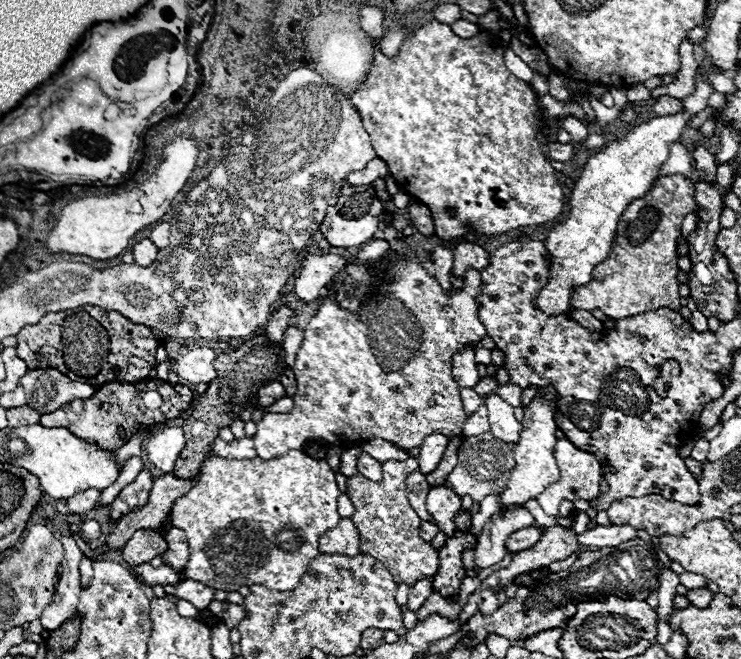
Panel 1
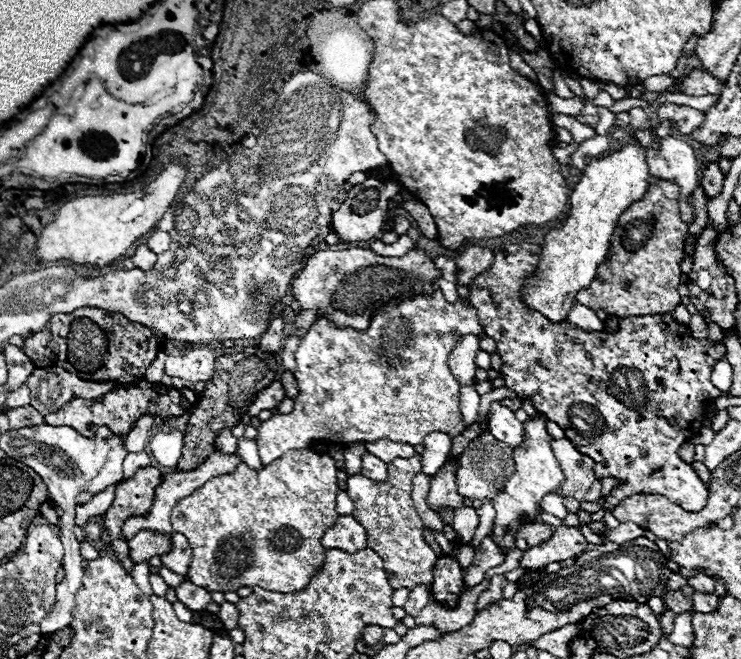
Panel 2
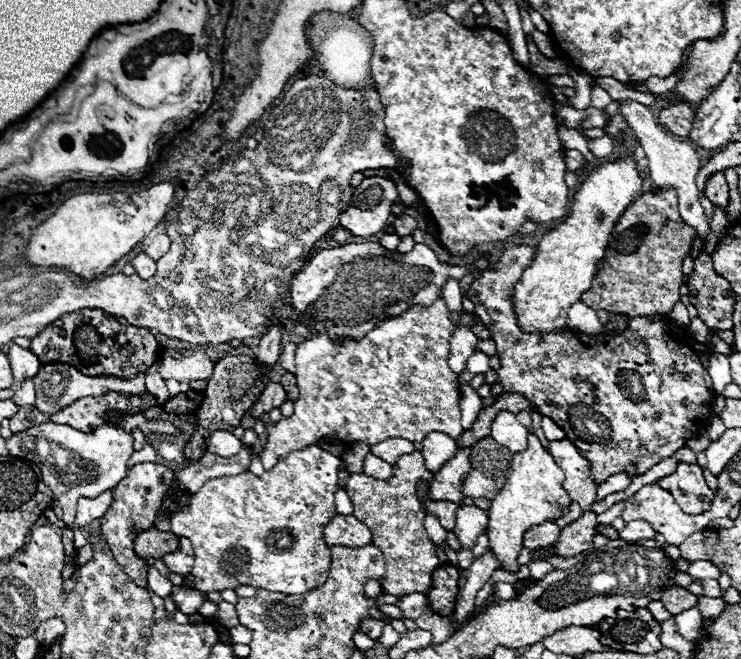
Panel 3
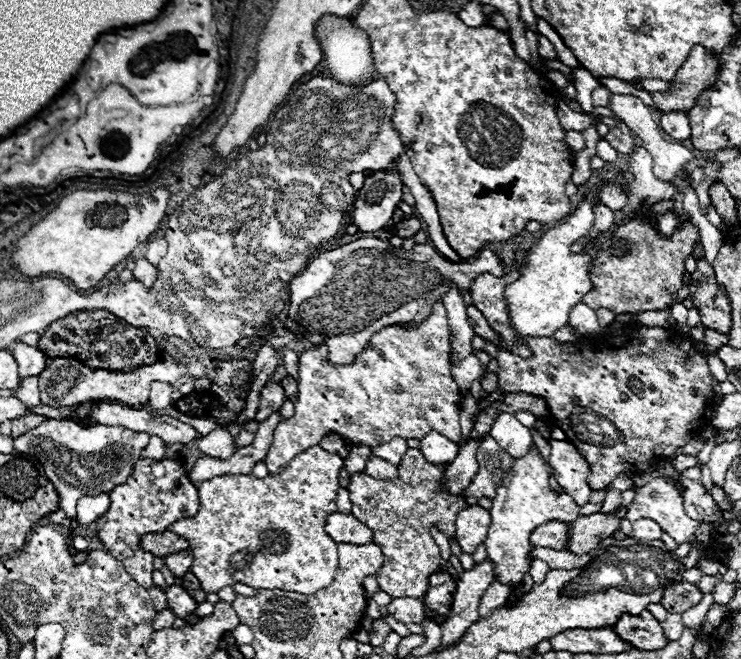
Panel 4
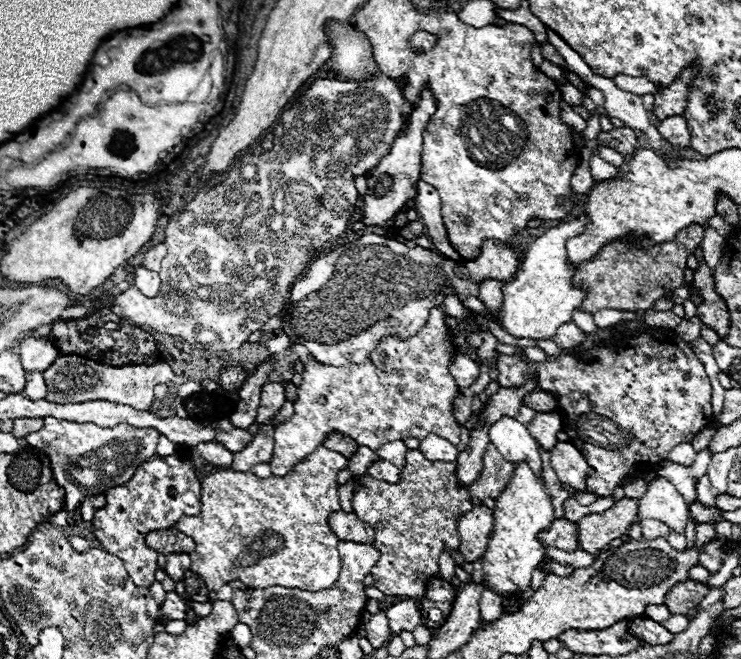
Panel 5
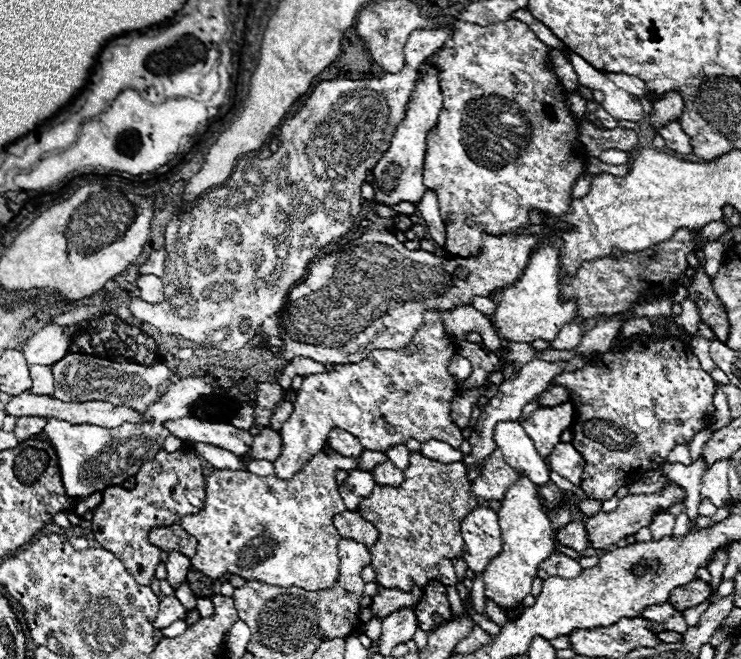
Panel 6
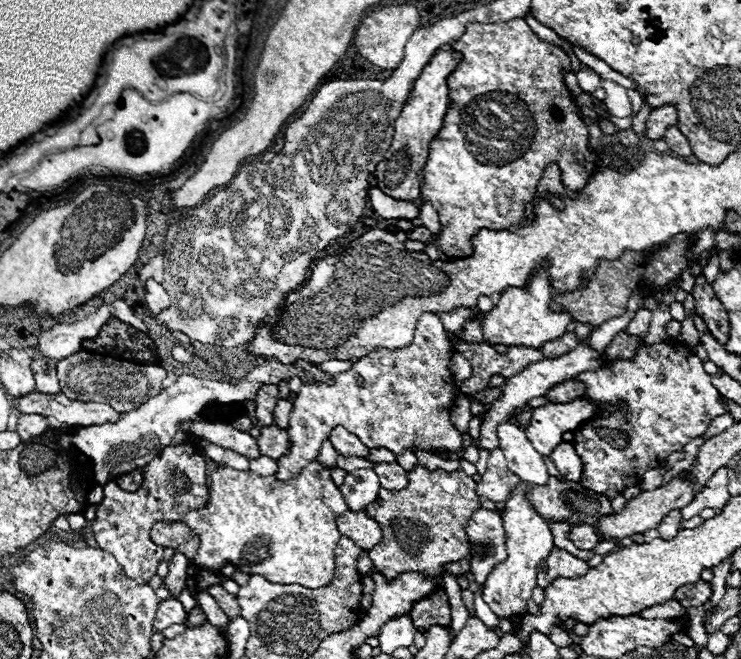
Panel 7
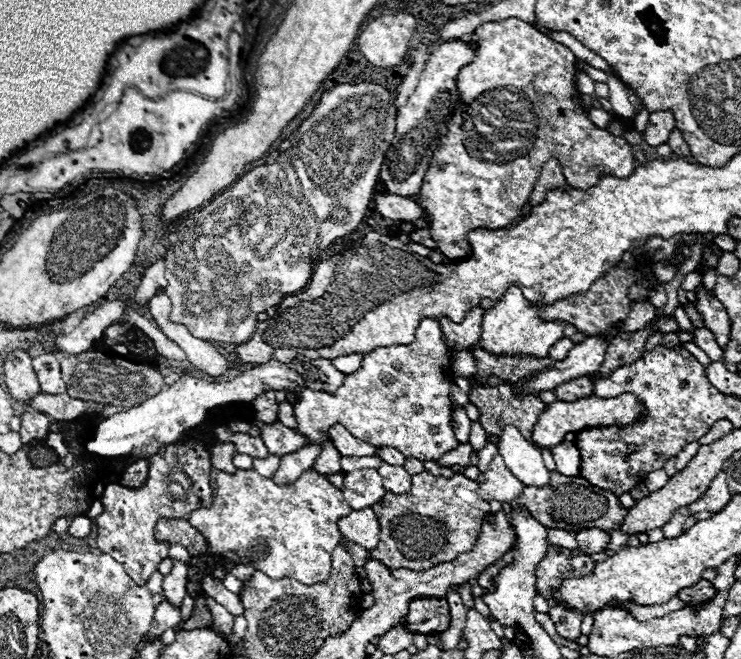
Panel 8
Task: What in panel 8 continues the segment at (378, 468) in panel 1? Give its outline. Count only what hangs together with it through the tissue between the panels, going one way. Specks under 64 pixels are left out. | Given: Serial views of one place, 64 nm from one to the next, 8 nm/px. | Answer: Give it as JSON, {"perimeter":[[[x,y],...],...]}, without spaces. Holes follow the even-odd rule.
{"perimeter":[[[382,462],[378,468],[378,474],[382,474],[382,482],[384,482],[388,492],[408,494],[412,488],[412,476],[402,466]]]}

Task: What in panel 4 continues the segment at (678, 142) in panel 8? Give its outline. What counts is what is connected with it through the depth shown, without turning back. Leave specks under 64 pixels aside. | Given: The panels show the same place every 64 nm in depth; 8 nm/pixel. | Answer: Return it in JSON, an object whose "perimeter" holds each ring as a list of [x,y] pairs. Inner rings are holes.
{"perimeter":[[[666,112],[660,118],[660,128],[672,140],[690,140],[690,122],[686,112]]]}

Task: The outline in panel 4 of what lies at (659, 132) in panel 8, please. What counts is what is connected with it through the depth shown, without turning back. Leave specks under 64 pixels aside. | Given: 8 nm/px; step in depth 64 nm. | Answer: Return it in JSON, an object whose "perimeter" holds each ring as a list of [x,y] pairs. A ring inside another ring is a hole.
{"perimeter":[[[694,46],[684,66],[676,72],[672,86],[666,92],[652,94],[656,110],[662,114],[690,110],[700,92],[716,82],[716,70],[716,58],[704,46]]]}

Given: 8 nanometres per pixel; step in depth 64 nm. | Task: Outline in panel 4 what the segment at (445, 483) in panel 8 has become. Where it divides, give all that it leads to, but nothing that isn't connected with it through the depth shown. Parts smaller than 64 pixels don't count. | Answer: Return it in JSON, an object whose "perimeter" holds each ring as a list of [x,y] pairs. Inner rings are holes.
{"perimeter":[[[408,448],[394,482],[382,482],[364,472],[352,474],[350,478],[348,490],[352,498],[352,514],[374,530],[374,544],[380,546],[384,554],[384,564],[376,572],[376,580],[380,590],[392,598],[422,598],[428,590],[430,574],[440,570],[442,558],[438,544],[430,534],[432,526],[442,530],[448,540],[456,538],[454,518],[460,510],[468,508],[468,504],[462,494],[454,496],[444,488],[444,470],[446,464],[430,464],[418,448]]]}

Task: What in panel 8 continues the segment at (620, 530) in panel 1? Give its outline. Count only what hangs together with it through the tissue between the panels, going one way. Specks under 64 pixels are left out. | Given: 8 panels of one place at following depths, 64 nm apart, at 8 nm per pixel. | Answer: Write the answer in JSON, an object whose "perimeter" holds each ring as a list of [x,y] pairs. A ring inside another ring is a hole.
{"perimeter":[[[686,506],[686,508],[682,508],[682,510],[676,510],[676,512],[674,512],[674,516],[670,518],[670,522],[668,522],[666,526],[662,526],[664,536],[666,536],[666,538],[680,536],[680,534],[684,532],[684,522],[686,522],[686,518],[688,518],[688,516],[692,516],[692,514],[690,514],[690,510],[688,510],[688,506]]]}

